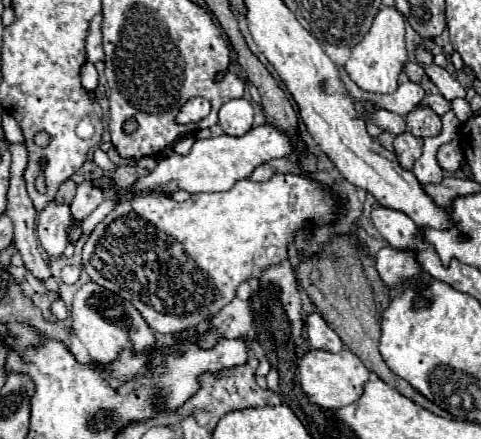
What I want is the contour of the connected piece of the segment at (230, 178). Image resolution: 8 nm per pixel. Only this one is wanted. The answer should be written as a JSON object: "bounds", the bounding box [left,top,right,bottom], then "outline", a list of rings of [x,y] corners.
{"bounds":[118,124,292,202],"outline":[[[264,124],[258,128],[252,128],[244,136],[228,136],[222,134],[218,138],[208,140],[196,140],[192,150],[182,156],[176,152],[170,152],[162,162],[156,164],[152,172],[138,178],[132,184],[130,192],[122,192],[118,196],[118,202],[132,200],[136,196],[172,196],[176,190],[186,190],[190,194],[196,192],[224,192],[230,190],[238,180],[248,178],[252,170],[272,158],[284,158],[292,152],[290,138],[282,132],[278,132],[274,126]]]}

